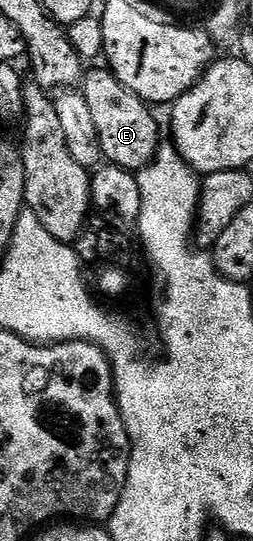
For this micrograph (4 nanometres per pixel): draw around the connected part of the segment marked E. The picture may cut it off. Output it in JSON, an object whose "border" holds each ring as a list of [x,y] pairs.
{"border":[[[109,69],[86,72],[81,90],[89,109],[93,112],[93,121],[97,124],[97,137],[101,137],[103,158],[112,167],[120,167],[132,173],[138,173],[148,167],[159,154],[159,123],[155,120],[152,108],[133,89],[125,89],[121,81]]]}

